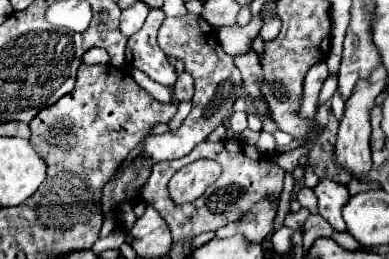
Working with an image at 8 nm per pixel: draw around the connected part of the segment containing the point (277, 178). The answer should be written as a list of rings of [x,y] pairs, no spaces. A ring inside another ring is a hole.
[[[225,139],[219,143],[203,141],[191,153],[187,153],[185,157],[181,157],[177,161],[173,159],[173,161],[155,163],[147,183],[141,187],[141,199],[147,205],[153,205],[159,211],[159,215],[167,221],[171,235],[173,235],[173,241],[185,243],[187,239],[191,239],[195,235],[215,231],[223,225],[239,221],[241,217],[245,217],[245,213],[249,213],[263,199],[277,203],[277,197],[283,191],[283,173],[285,171],[279,165],[275,165],[271,157],[265,157],[251,143],[243,143],[241,139]],[[198,159],[217,161],[223,167],[223,173],[197,201],[179,207],[171,201],[171,197],[167,193],[167,181],[169,181],[169,177],[173,177],[173,173]]]

